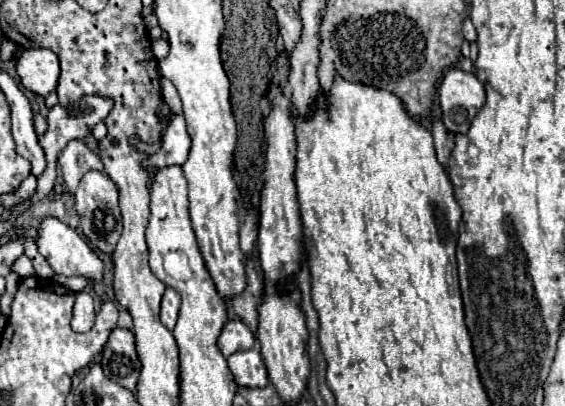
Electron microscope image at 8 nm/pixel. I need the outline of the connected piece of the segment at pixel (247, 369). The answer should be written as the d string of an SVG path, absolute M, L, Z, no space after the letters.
M243 350L235 352L227 358L229 370L233 374L233 380L239 388L265 388L269 384L267 368L261 360L261 354L257 350Z

